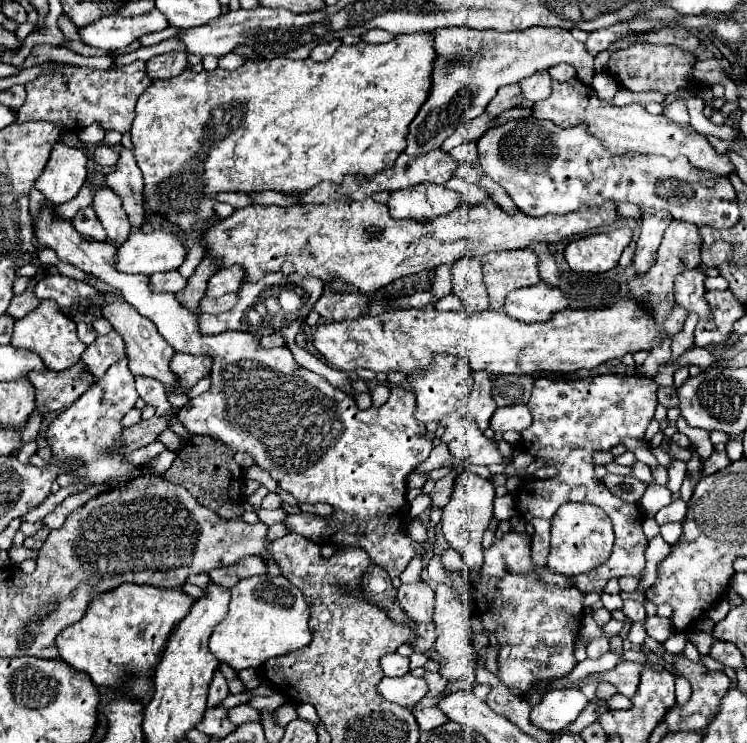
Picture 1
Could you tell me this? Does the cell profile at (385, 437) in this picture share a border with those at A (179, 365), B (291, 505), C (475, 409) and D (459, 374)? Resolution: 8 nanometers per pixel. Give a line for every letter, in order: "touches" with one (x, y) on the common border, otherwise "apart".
A: touches (199, 354)
B: touches (290, 493)
C: apart
D: touches (415, 406)

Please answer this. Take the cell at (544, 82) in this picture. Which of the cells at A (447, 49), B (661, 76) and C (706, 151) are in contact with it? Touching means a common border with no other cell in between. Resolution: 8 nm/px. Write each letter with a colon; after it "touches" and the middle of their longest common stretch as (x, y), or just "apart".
A: touches (533, 74)
B: apart
C: touches (548, 95)

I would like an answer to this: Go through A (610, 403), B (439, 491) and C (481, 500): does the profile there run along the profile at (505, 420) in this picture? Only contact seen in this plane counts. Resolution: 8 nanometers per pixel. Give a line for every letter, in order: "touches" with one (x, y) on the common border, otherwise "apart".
A: touches (532, 417)
B: apart
C: apart

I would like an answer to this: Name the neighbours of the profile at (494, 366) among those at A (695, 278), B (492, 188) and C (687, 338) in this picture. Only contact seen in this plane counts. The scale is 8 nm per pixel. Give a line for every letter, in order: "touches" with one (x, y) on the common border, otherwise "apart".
A: touches (682, 308)
B: apart
C: touches (682, 326)

